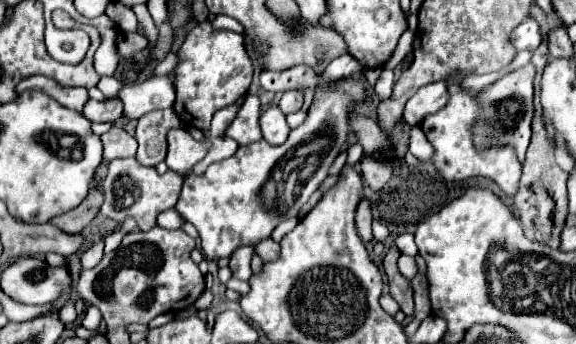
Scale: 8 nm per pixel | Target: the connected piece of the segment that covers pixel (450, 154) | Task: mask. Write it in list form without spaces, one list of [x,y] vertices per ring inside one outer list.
[[[451,77],[449,81],[449,103],[439,109],[437,113],[431,113],[423,119],[421,129],[427,135],[429,143],[435,147],[433,165],[441,175],[449,181],[463,181],[469,177],[489,177],[491,181],[499,183],[499,189],[513,197],[519,189],[519,177],[521,177],[521,163],[517,161],[517,155],[511,147],[493,147],[489,151],[477,151],[473,147],[473,139],[469,135],[469,127],[473,127],[473,119],[477,117],[477,99],[475,91],[463,91],[459,87],[461,77]]]

